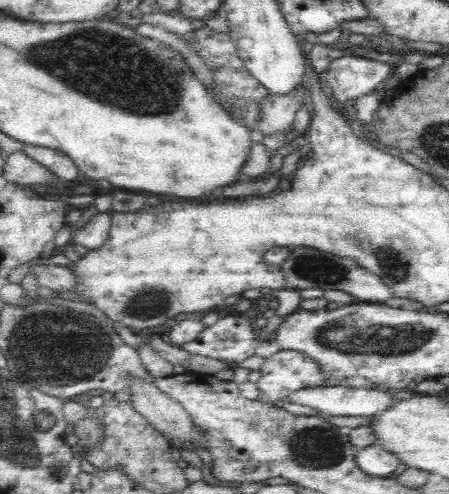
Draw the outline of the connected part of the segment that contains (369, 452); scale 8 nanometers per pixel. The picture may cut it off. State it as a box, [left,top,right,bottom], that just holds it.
[356,442,400,478]

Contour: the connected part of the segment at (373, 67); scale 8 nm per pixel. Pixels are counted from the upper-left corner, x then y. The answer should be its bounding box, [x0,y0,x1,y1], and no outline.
[327,55,394,108]

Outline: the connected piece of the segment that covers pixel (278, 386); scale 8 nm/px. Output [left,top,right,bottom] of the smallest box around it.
[257,348,326,403]

